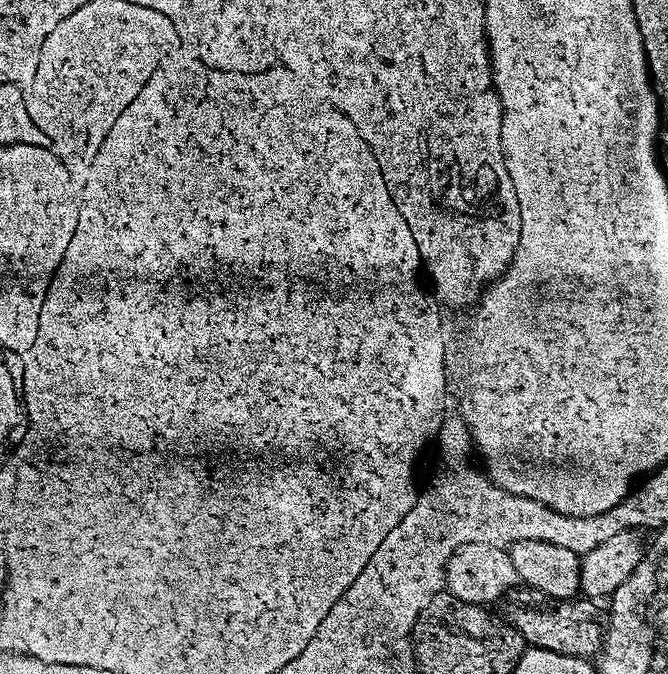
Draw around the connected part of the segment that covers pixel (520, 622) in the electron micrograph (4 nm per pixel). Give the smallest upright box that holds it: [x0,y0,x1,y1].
[506,598,602,658]

